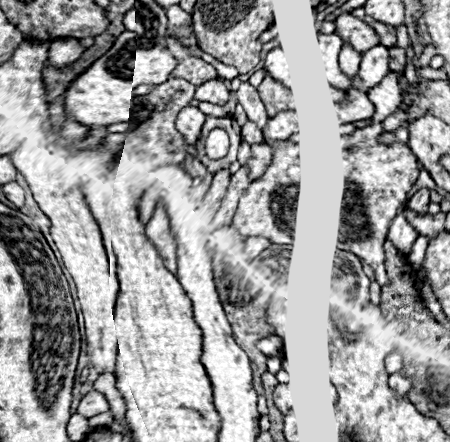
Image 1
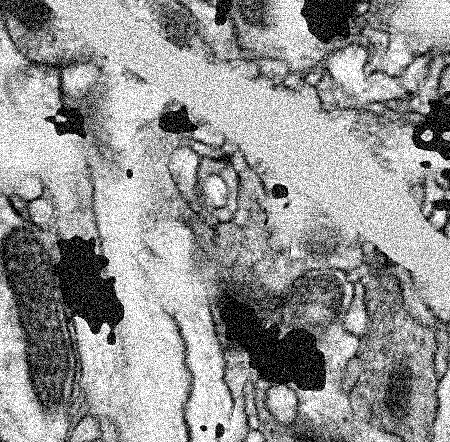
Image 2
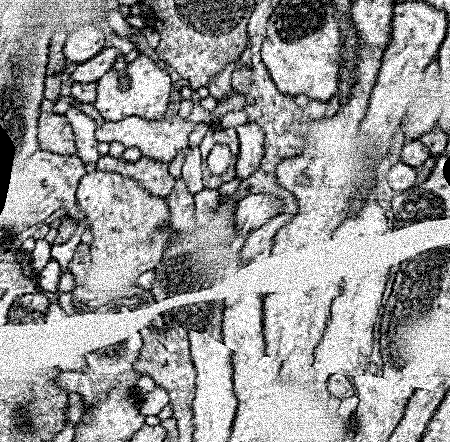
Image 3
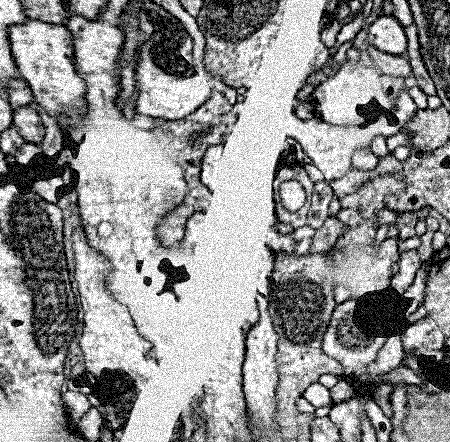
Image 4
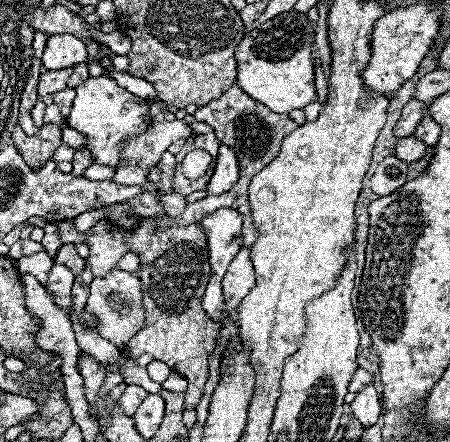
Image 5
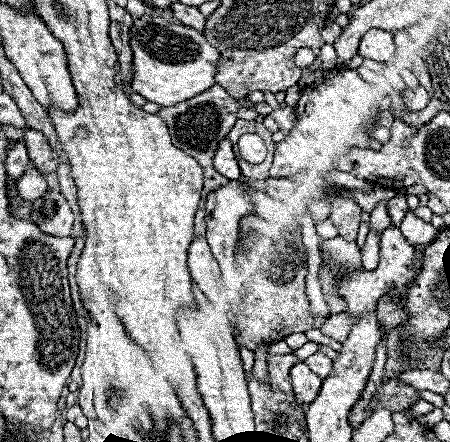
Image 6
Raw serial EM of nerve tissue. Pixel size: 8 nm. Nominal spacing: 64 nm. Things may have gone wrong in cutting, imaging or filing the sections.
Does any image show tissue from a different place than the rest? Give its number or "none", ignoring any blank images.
none

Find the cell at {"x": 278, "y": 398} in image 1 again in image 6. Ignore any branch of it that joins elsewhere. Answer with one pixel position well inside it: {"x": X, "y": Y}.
{"x": 305, "y": 381}

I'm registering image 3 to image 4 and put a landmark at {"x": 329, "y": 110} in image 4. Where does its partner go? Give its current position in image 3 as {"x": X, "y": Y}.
{"x": 160, "y": 106}

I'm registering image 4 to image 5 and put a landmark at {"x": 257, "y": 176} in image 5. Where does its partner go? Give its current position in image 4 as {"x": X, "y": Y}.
{"x": 184, "y": 178}

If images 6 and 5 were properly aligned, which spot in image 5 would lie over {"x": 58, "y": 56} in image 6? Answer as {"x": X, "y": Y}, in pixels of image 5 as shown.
{"x": 382, "y": 33}

